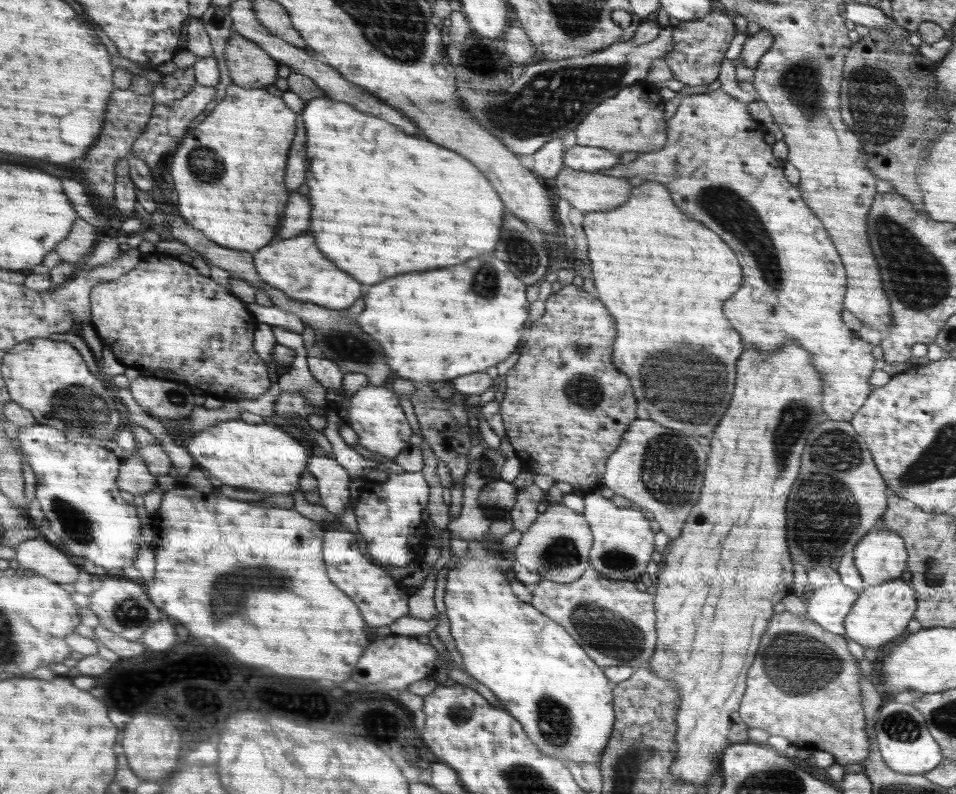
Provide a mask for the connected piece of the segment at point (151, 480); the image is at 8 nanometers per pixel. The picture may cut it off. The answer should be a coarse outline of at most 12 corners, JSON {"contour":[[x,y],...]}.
{"contour":[[138,454],[123,460],[118,486],[148,494],[160,485]]}

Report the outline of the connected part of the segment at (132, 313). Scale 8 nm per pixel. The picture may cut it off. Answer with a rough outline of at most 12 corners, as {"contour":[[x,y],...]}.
{"contour":[[188,261],[92,293],[101,341],[224,402],[270,390],[258,320]]}

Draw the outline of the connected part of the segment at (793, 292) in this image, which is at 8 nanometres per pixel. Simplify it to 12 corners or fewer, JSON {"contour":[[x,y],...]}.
{"contour":[[682,97],[662,149],[612,168],[666,184],[734,244],[742,344],[788,340],[849,422],[872,343],[848,276],[744,102]]}

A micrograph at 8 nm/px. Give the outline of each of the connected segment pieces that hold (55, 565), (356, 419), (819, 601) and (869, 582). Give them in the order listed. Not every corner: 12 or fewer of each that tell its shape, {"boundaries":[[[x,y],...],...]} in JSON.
{"boundaries":[[[43,536],[18,545],[15,564],[73,584],[82,568]],[[360,387],[346,425],[363,450],[394,459],[412,430],[396,392]],[[841,582],[806,600],[807,616],[844,635],[856,591]],[[870,529],[852,553],[861,590],[898,578],[905,540]]]}

